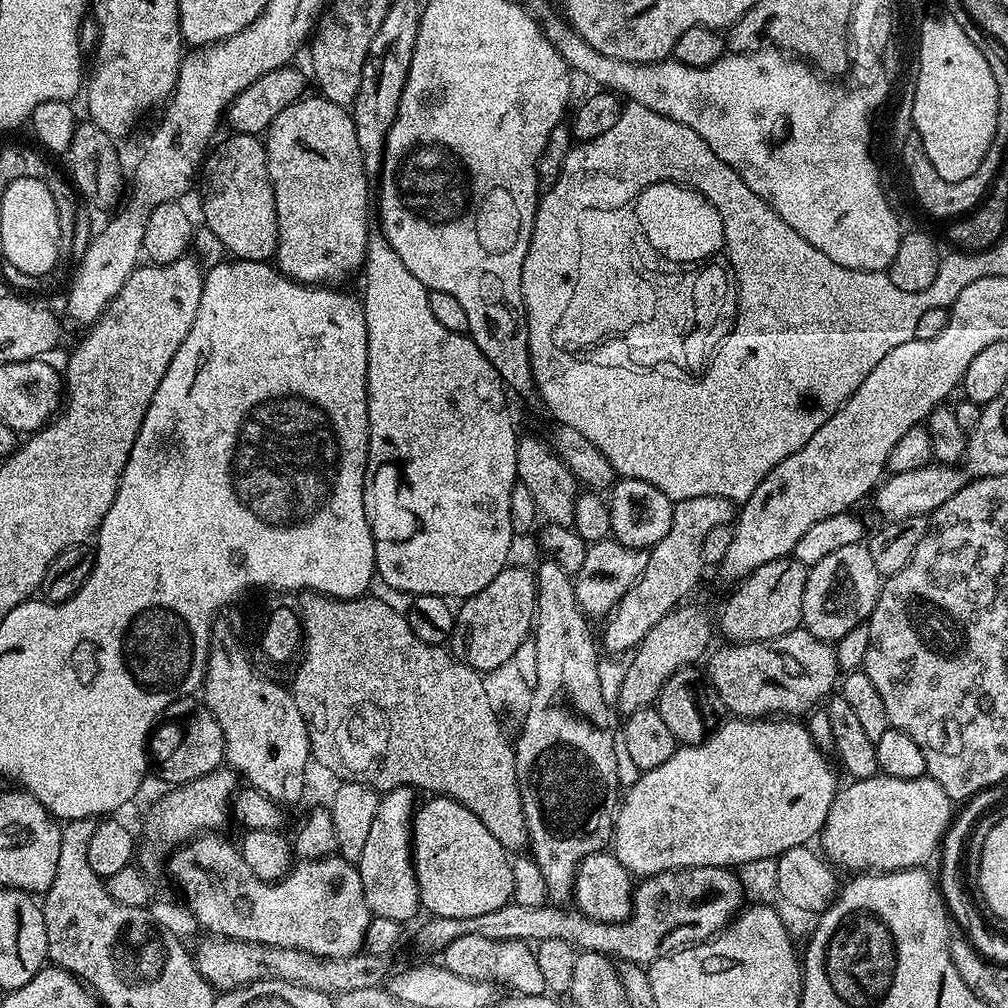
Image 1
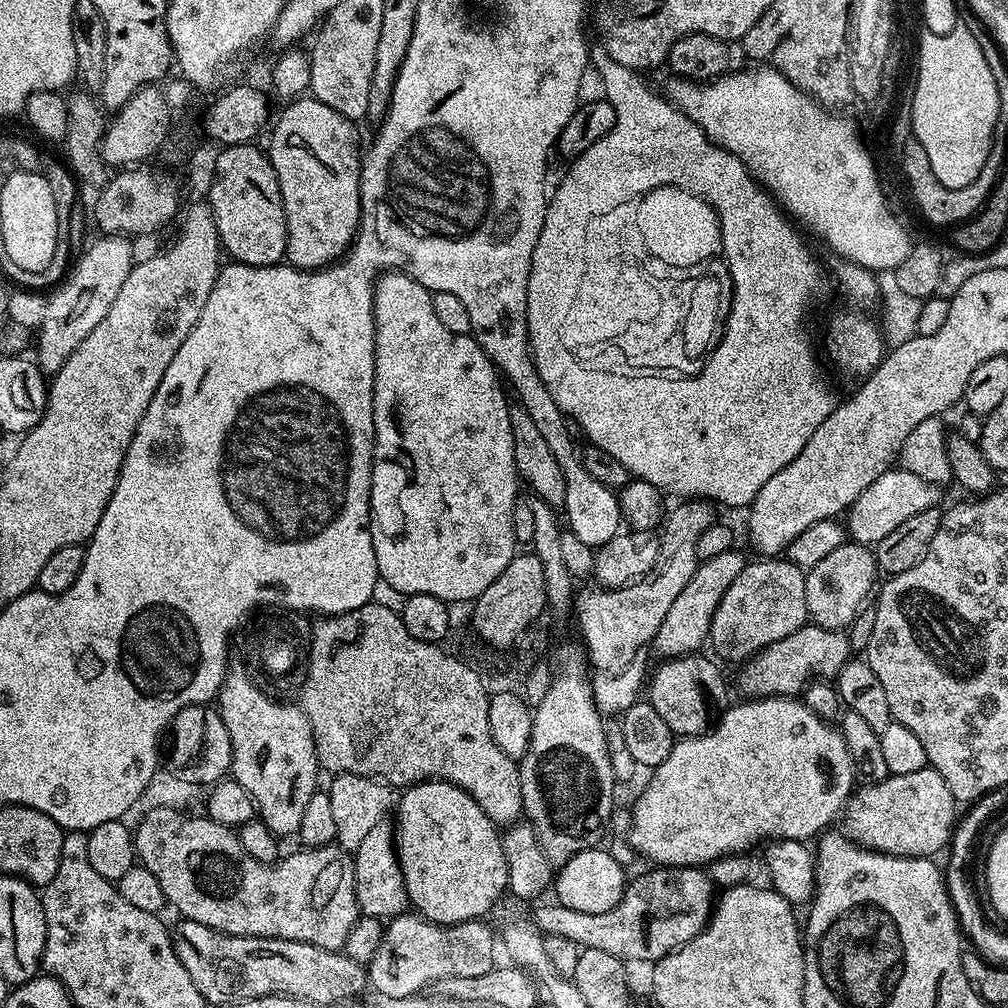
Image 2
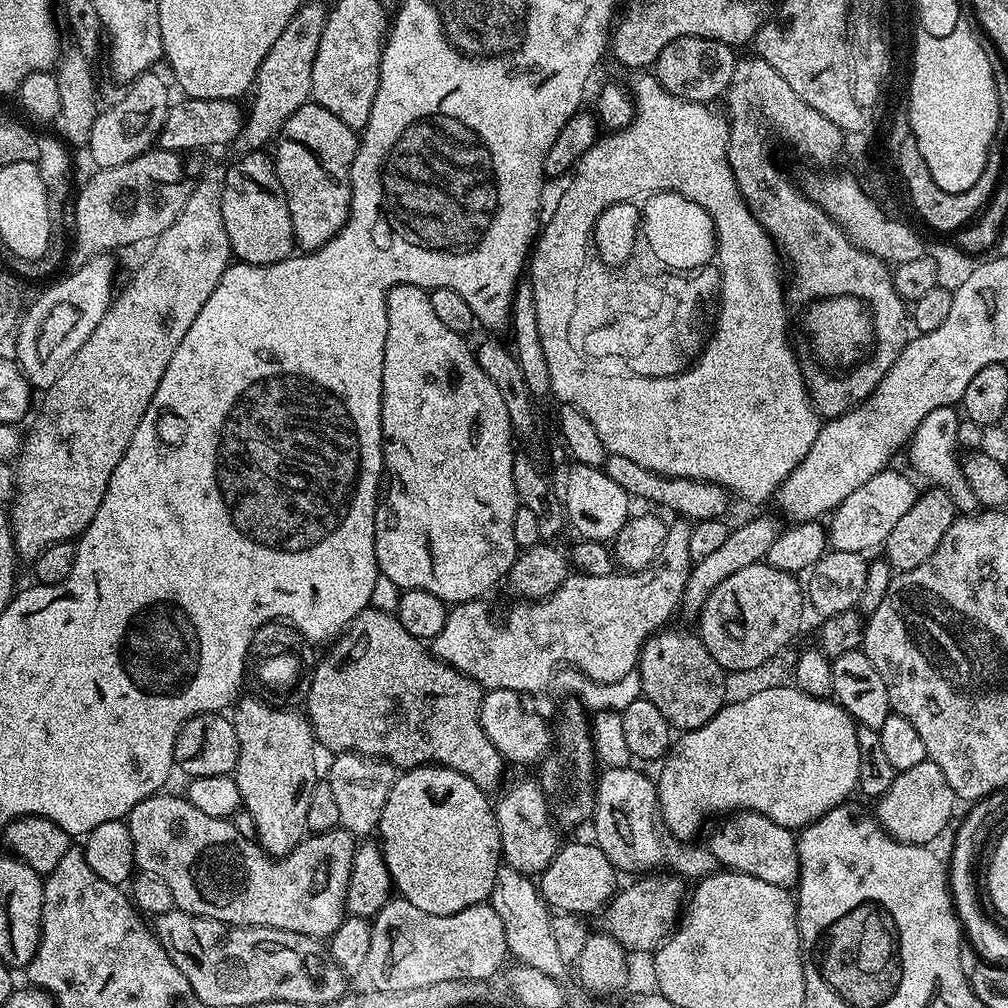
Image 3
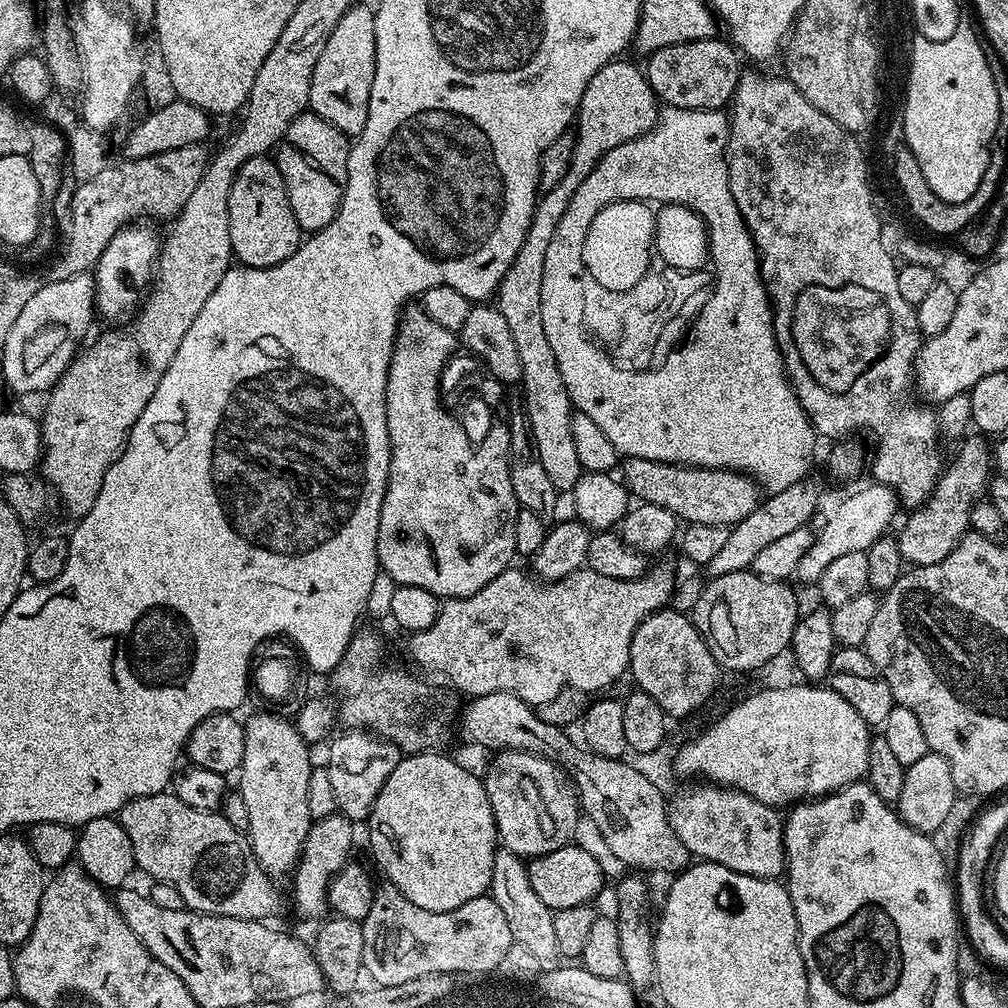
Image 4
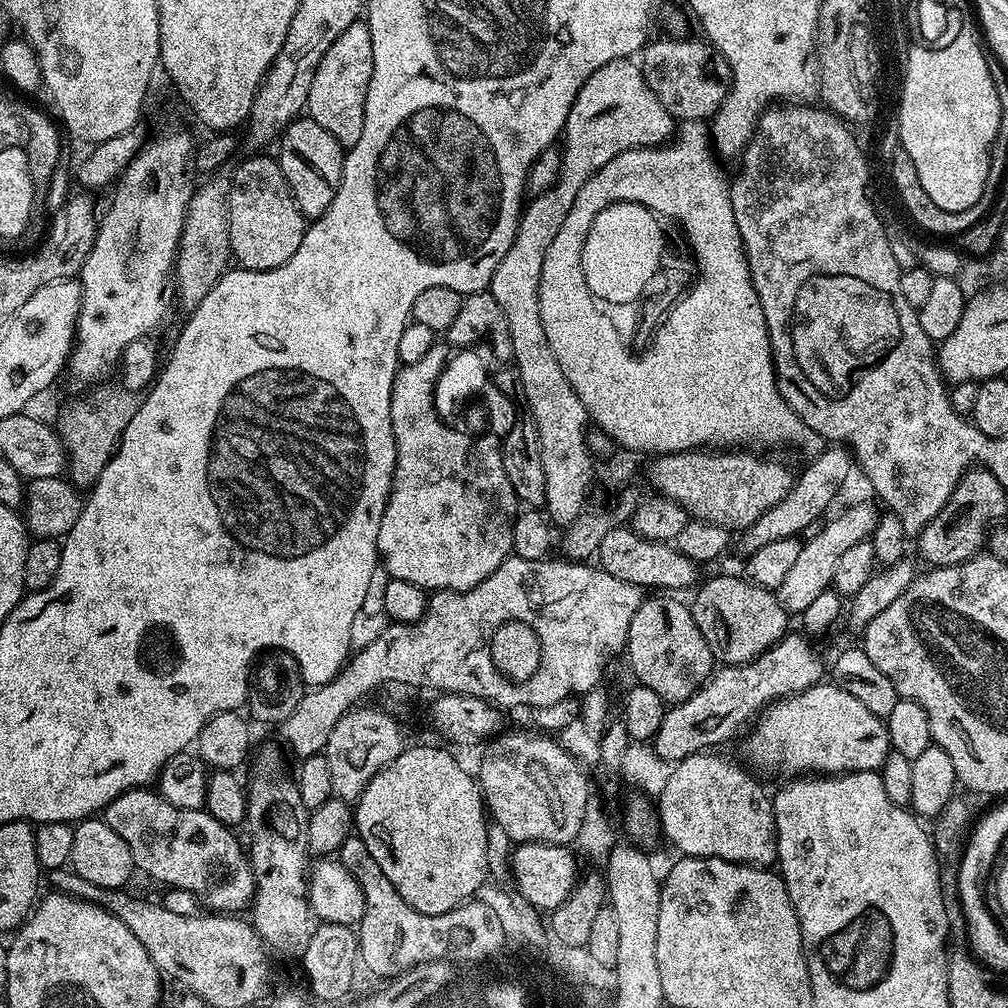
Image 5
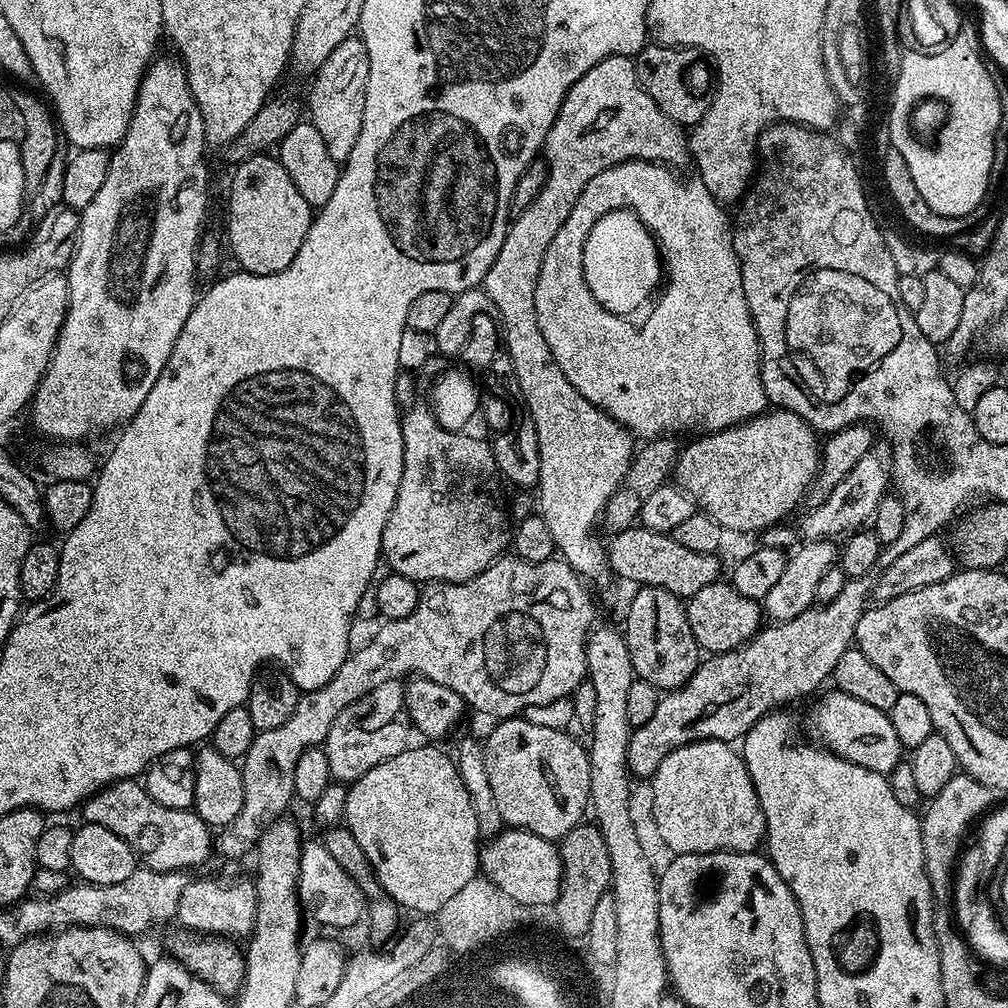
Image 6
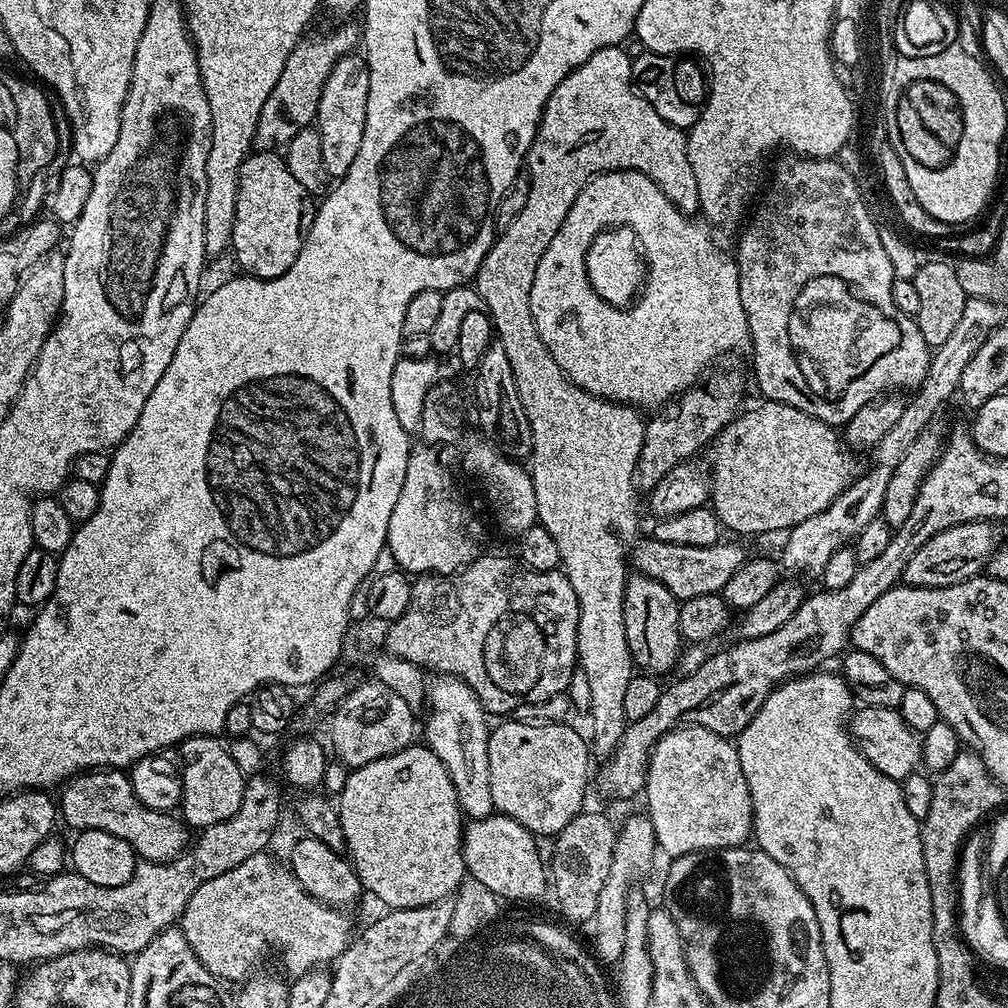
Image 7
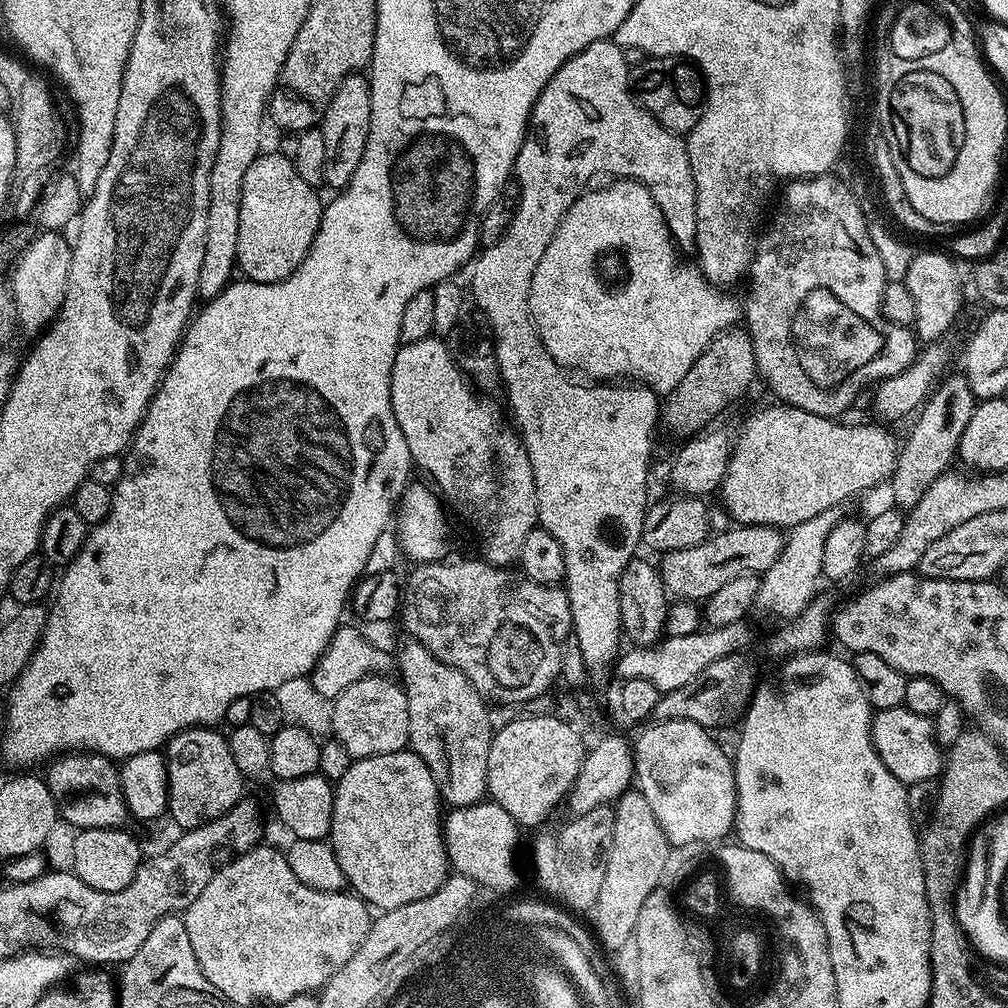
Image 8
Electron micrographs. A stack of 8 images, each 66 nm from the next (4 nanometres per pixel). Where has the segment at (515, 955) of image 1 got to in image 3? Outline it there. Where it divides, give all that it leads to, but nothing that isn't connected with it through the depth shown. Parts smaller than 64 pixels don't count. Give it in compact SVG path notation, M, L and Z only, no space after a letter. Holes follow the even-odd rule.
M389 898L370 923L370 951L363 975L377 992L418 990L418 986L447 980L491 981L509 955L502 918L488 902L458 910L458 914L431 916L406 899Z

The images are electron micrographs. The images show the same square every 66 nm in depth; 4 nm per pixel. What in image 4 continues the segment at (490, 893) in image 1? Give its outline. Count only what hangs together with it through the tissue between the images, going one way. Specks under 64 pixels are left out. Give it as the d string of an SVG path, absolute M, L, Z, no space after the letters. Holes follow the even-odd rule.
M440 750L431 752L413 752L405 755L394 766L394 774L386 778L374 806L370 810L366 821L368 827L368 844L372 847L372 856L376 859L376 864L385 872L387 883L393 884L401 894L410 898L414 906L422 906L422 910L434 910L435 912L445 912L446 910L458 910L465 902L470 902L474 898L485 895L492 887L492 875L494 874L494 854L498 847L498 837L496 835L496 823L494 822L494 810L490 810L490 798L484 789L484 781L479 775L475 776L468 768L463 768L456 760L451 760Z

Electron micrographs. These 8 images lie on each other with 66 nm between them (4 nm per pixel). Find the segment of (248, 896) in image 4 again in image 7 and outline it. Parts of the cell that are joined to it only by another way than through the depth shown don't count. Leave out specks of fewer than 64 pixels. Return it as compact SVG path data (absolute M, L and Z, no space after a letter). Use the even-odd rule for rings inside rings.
M119 768L89 770L73 776L59 789L58 812L75 830L102 830L122 838L135 850L141 861L173 860L190 844L190 829L179 815L150 810L138 802L132 789L132 778Z

